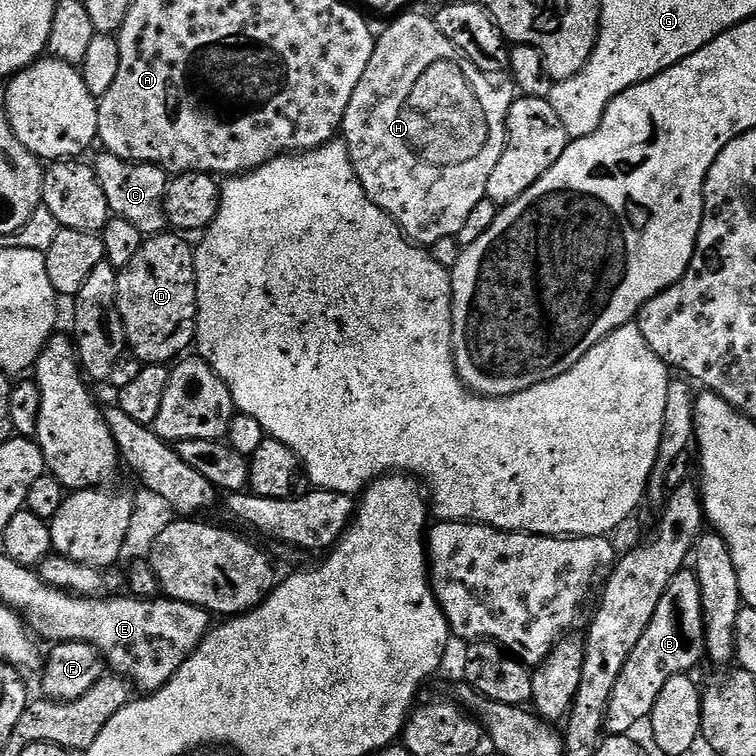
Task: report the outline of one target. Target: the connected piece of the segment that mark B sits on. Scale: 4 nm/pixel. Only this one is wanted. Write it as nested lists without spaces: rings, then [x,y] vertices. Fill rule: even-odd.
[[[685,570],[666,586],[666,594],[662,594],[662,602],[658,602],[658,610],[654,610],[646,634],[642,634],[638,646],[634,646],[634,654],[626,658],[626,666],[622,666],[618,682],[614,682],[614,694],[610,694],[610,706],[604,719],[605,733],[626,736],[633,731],[631,728],[643,725],[654,710],[654,702],[658,702],[662,686],[666,686],[670,678],[691,673],[691,668],[698,667],[705,656],[702,594],[695,571]]]

